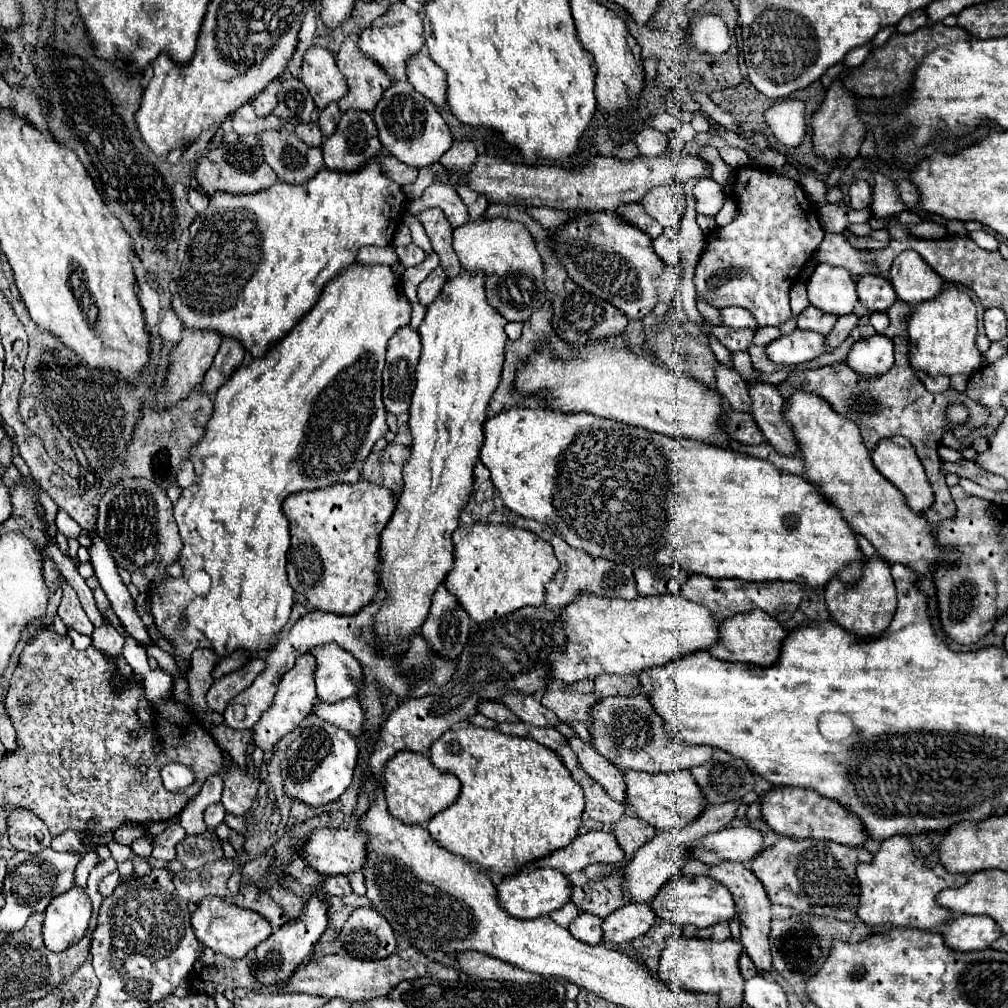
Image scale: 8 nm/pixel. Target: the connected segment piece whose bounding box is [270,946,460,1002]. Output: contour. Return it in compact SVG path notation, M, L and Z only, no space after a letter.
M410 946L406 950L398 950L398 952L394 952L382 960L358 960L358 958L350 958L346 954L314 958L314 960L302 964L290 980L286 980L286 982L270 988L270 990L304 992L304 994L314 994L314 996L324 996L324 998L340 996L340 998L346 998L352 1002L362 1002L362 1000L386 996L396 988L396 984L400 984L404 980L422 978L422 976L432 976L436 980L458 980L460 978L458 970L448 968L440 962L428 960L428 958L420 956L420 952L416 948Z

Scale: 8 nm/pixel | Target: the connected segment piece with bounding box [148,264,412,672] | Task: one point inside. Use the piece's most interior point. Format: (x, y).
(306, 415)

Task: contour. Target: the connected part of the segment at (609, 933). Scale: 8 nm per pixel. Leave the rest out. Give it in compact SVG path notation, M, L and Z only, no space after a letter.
M628 902L620 910L612 912L604 918L604 942L606 944L624 944L630 942L644 932L650 930L656 916L648 904L634 904Z

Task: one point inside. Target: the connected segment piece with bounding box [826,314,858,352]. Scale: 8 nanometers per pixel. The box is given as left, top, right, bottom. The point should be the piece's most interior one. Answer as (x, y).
(843, 327)

